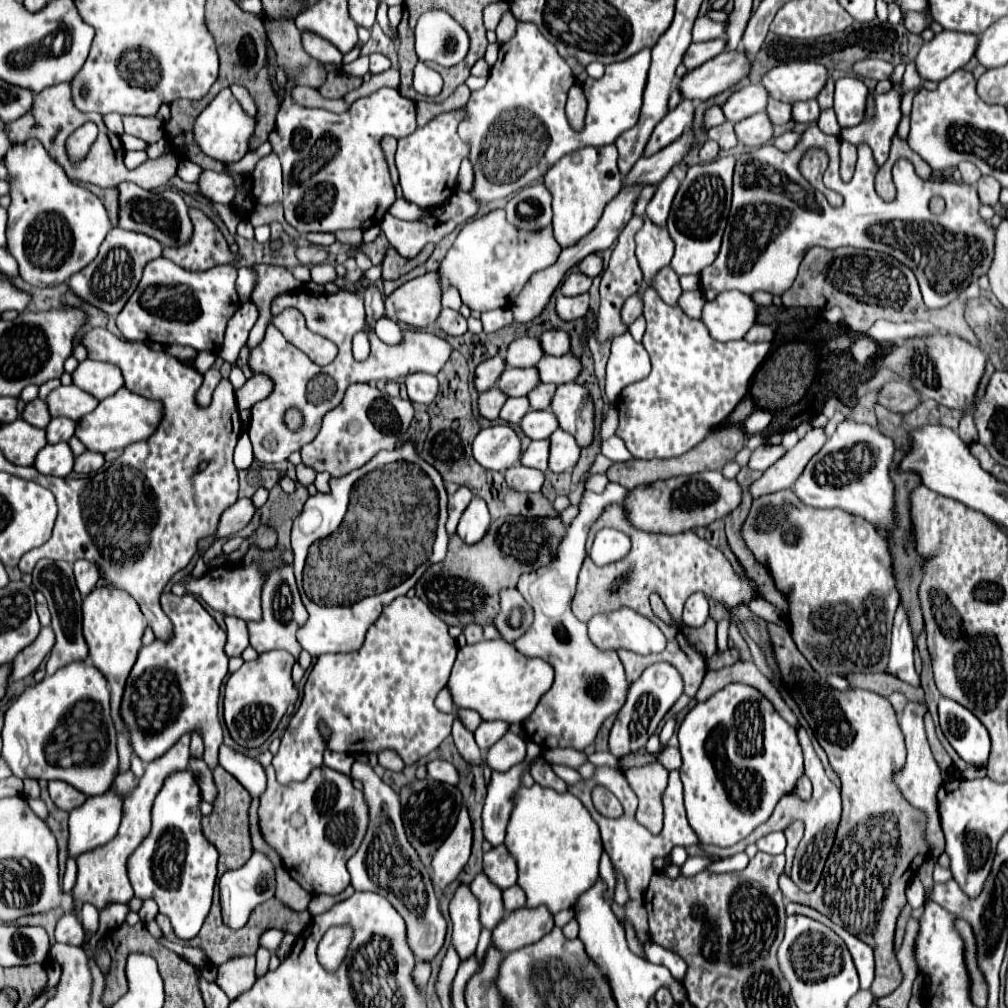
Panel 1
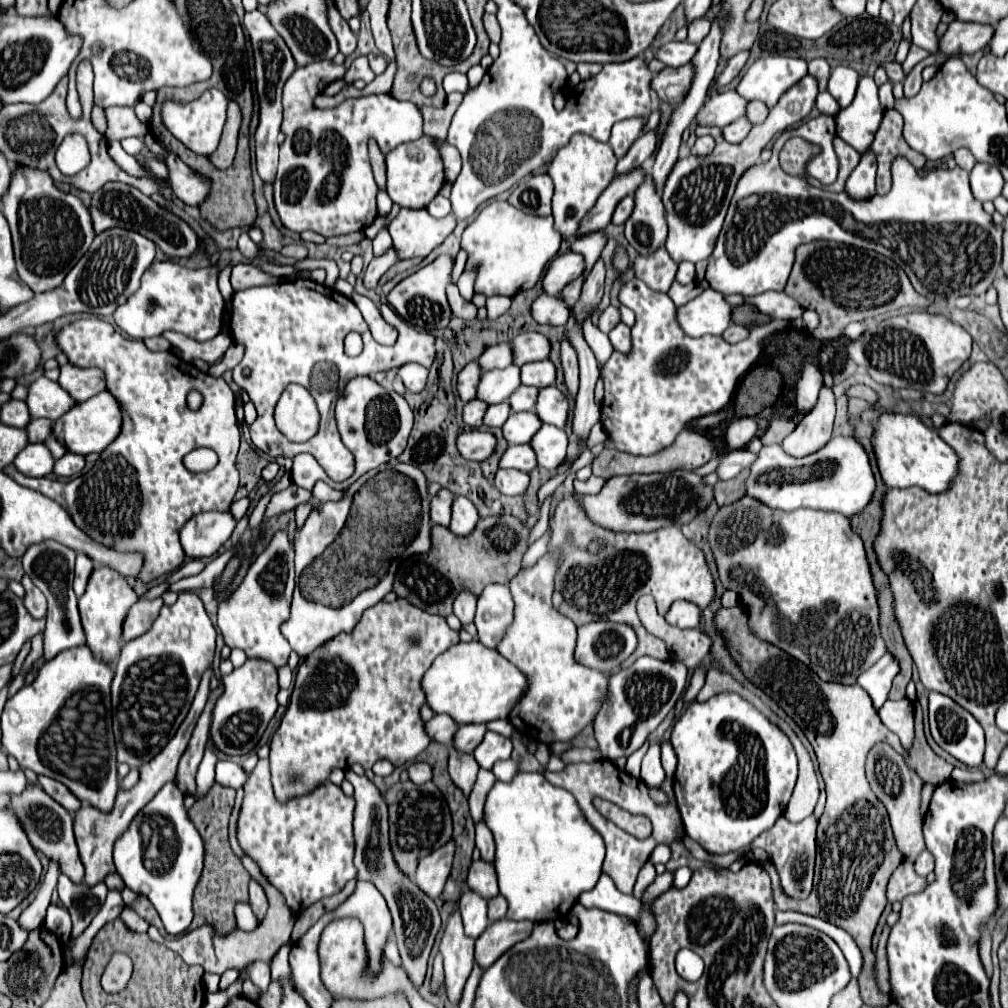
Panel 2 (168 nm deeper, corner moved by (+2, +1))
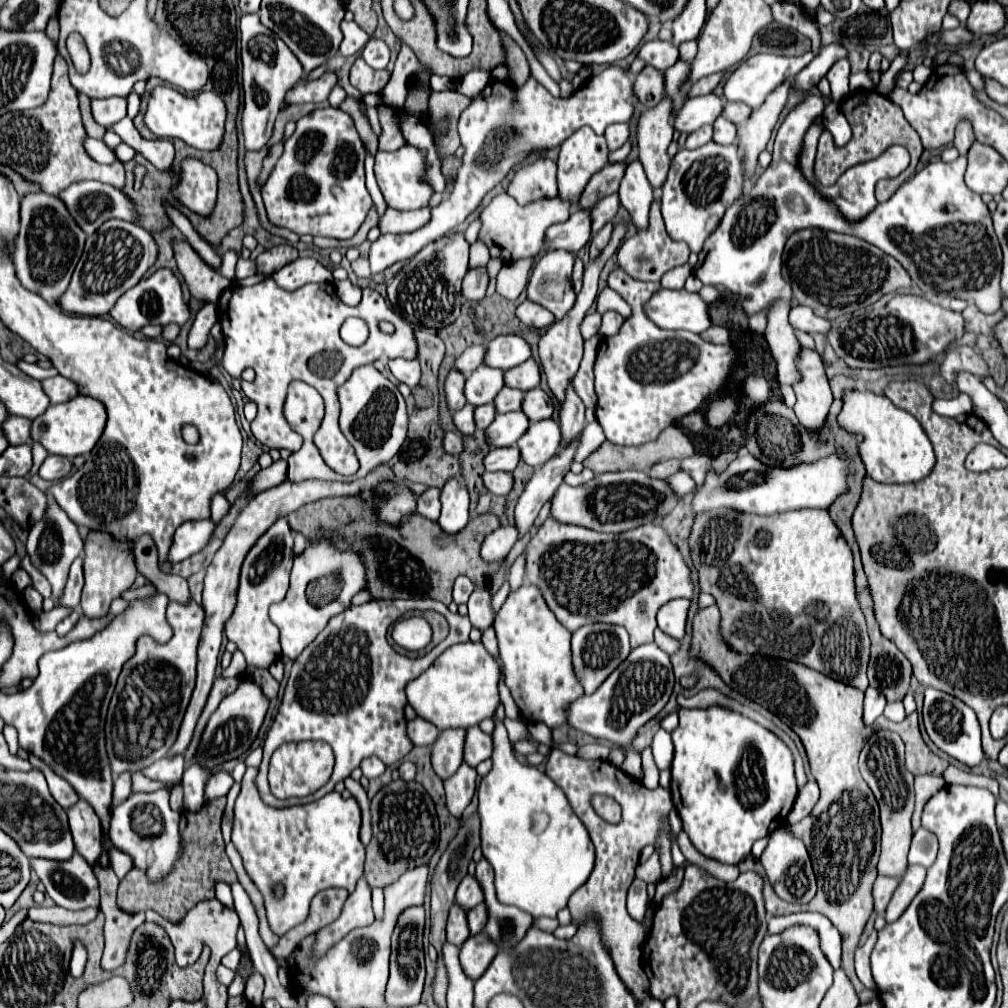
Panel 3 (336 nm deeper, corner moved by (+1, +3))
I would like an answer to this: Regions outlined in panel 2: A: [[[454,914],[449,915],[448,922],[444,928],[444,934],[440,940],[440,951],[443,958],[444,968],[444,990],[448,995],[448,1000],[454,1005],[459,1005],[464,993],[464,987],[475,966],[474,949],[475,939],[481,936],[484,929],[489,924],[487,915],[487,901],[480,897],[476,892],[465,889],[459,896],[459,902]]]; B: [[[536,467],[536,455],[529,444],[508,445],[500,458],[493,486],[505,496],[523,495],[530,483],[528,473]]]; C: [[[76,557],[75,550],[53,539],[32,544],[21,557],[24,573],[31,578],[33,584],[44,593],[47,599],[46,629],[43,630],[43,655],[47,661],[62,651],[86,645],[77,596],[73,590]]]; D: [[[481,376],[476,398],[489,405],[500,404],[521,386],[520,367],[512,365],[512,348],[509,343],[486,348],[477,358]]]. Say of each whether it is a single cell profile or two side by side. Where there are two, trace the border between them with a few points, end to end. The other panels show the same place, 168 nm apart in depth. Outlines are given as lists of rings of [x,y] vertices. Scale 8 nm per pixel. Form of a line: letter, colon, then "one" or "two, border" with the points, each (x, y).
A: two, border (458, 911), (463, 931), (474, 939)
B: two, border (499, 469), (514, 468), (527, 473)
C: one
D: two, border (511, 365), (496, 367), (481, 371)

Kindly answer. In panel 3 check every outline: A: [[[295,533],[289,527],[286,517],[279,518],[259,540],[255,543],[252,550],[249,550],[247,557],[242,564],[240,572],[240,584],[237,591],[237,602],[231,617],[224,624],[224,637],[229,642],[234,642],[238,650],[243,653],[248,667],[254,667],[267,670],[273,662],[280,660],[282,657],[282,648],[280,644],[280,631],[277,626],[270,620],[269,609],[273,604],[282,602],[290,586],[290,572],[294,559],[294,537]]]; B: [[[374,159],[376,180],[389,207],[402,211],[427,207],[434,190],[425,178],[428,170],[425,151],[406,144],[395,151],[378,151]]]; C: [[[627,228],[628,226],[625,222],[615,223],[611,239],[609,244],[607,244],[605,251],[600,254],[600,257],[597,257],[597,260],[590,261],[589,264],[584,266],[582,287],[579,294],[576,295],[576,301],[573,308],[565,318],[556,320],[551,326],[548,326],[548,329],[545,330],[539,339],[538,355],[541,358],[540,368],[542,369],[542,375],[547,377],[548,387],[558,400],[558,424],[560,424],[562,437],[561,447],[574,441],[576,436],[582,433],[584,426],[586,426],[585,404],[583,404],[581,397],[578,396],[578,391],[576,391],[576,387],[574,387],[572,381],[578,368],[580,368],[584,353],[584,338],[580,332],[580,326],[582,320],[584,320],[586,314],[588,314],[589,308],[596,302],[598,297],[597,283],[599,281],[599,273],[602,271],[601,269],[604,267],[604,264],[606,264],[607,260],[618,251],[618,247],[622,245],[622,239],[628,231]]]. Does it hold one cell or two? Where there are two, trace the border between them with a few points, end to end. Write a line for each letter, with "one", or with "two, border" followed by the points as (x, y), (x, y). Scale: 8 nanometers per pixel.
A: one
B: one
C: two, border (571, 381), (565, 387), (564, 398), (559, 406)

